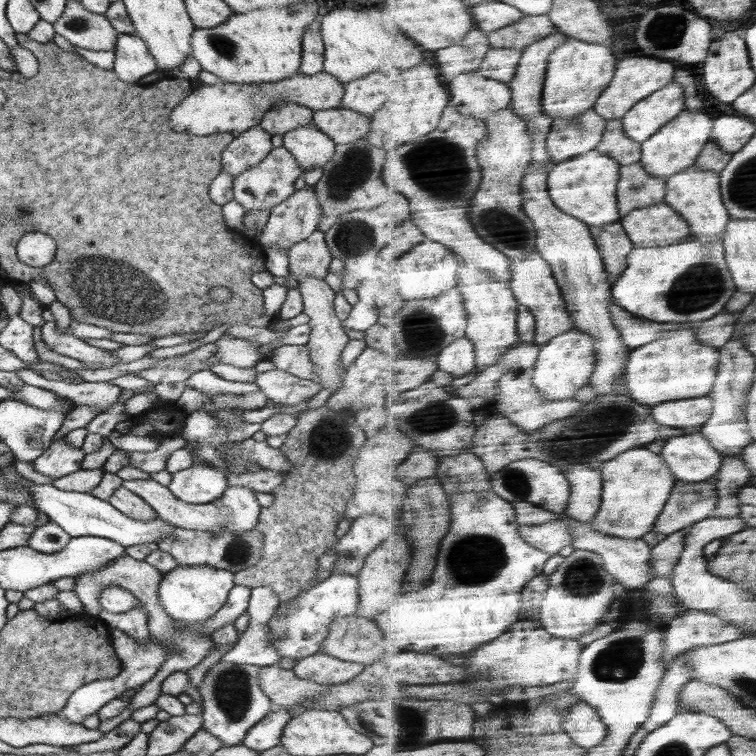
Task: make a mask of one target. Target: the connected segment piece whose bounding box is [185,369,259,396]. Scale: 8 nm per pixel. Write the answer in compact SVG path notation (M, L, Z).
M210 369L192 373L185 383L186 387L194 387L207 396L213 396L213 394L252 394L259 390L255 383L230 382L222 379L222 376Z

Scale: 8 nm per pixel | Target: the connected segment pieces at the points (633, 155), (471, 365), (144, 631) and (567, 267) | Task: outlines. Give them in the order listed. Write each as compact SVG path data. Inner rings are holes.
M622 119L609 122L603 143L597 150L616 157L623 166L636 164L643 159L643 143L626 135Z
M467 336L456 340L444 349L438 358L439 370L463 377L472 372L477 365L476 345Z
M138 602L136 608L124 612L124 614L112 614L106 610L100 612L98 617L111 630L122 630L124 634L128 634L138 642L138 644L146 644L149 639L148 616L144 612L144 606Z
M534 164L528 169L528 175L522 184L525 211L536 223L539 232L537 248L555 270L569 311L575 320L575 328L590 333L597 340L599 366L591 384L597 388L599 396L612 394L618 392L618 384L624 378L621 372L626 369L628 360L631 359L628 358L630 356L628 352L633 352L632 347L625 343L622 331L615 325L611 313L615 284L609 279L604 254L594 238L592 226L580 220L580 217L564 212L564 209L552 200L549 186L551 172L549 168L537 168Z

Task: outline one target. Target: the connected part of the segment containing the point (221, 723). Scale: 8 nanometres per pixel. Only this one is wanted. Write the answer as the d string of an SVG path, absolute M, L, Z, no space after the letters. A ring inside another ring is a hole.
M220 660L206 673L198 685L201 694L202 729L221 740L223 746L242 744L244 737L252 726L260 723L274 707L260 686L260 667L250 664L232 664Z

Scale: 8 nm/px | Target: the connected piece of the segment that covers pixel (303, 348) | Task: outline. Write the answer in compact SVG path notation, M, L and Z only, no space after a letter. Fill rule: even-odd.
M281 344L270 357L276 368L297 378L320 383L307 344Z

